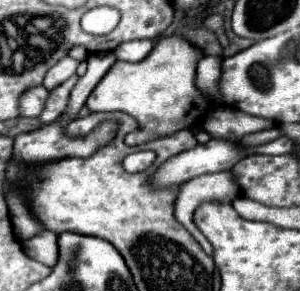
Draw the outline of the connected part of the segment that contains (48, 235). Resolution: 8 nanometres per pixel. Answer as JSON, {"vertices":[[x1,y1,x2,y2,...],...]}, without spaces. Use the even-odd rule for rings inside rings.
{"vertices":[[44,230,30,240,24,240,22,246,30,258,34,258,50,268,56,266,56,262,58,262,58,234]]}

